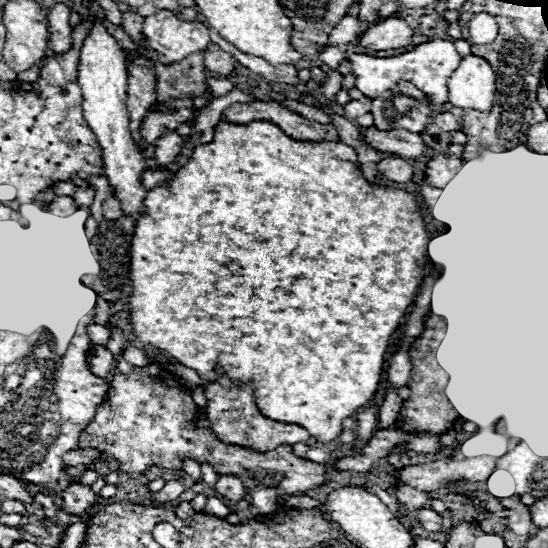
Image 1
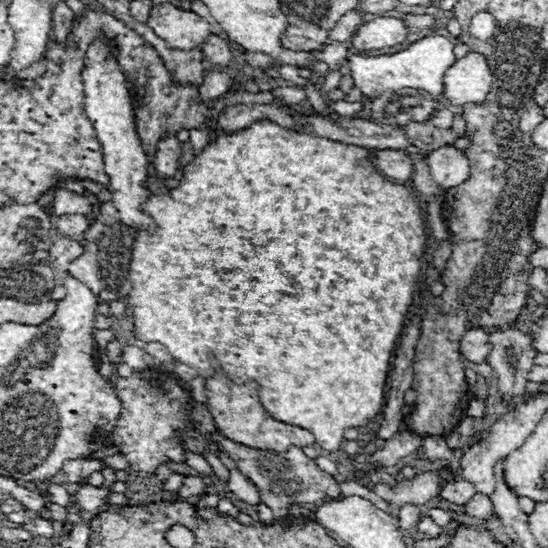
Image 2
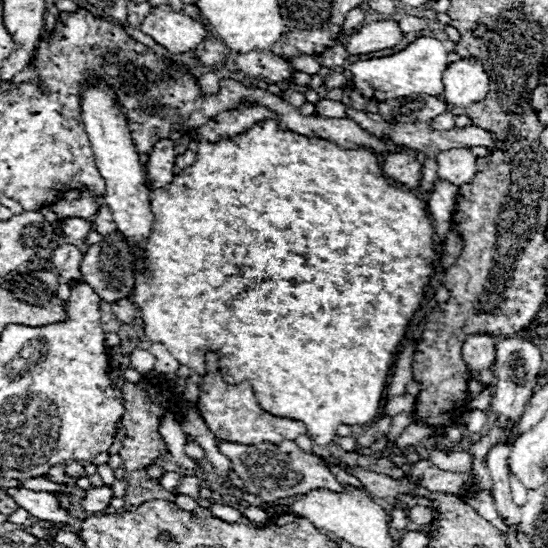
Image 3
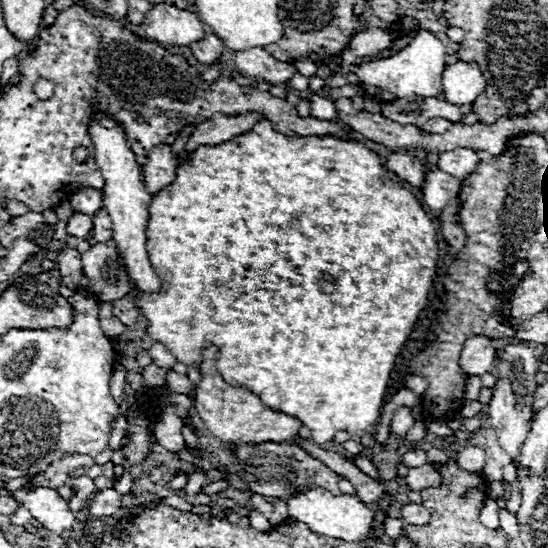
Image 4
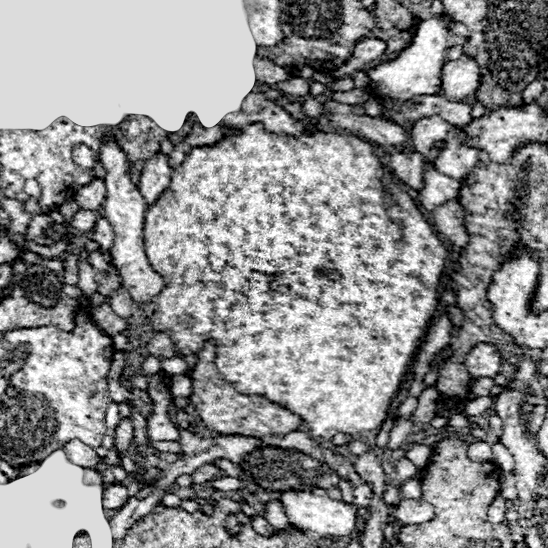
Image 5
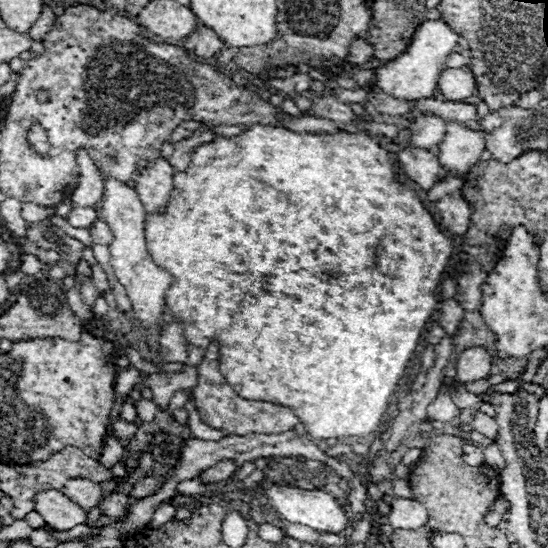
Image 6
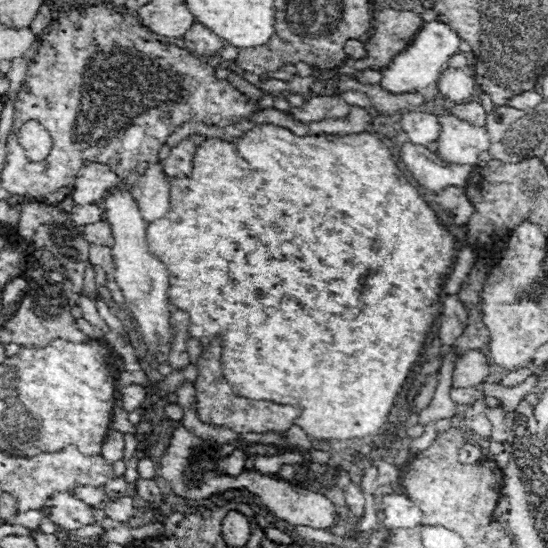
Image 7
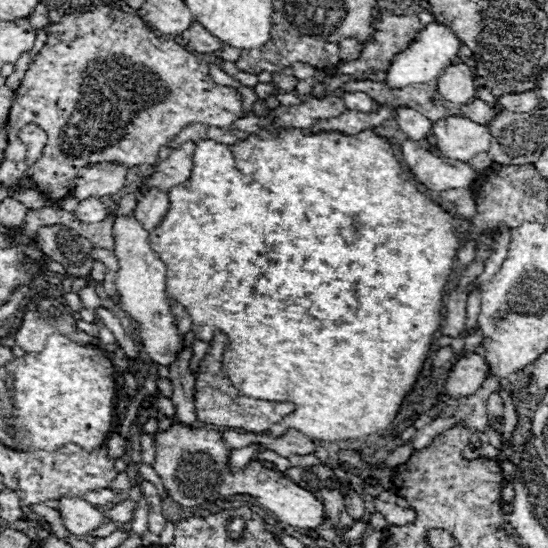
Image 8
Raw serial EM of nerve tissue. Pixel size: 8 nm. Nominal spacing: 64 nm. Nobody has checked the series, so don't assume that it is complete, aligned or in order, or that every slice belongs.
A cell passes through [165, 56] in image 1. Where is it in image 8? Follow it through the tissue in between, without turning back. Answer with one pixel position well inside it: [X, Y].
[166, 12]

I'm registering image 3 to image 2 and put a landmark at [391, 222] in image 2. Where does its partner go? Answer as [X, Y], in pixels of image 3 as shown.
[396, 227]

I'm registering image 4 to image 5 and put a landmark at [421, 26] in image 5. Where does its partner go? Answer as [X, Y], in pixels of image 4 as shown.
[418, 29]

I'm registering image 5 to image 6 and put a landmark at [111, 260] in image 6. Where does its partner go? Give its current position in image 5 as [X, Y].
[111, 259]

